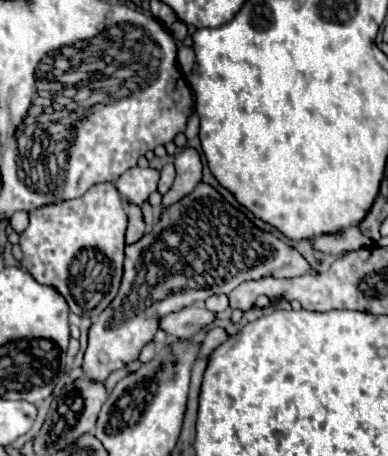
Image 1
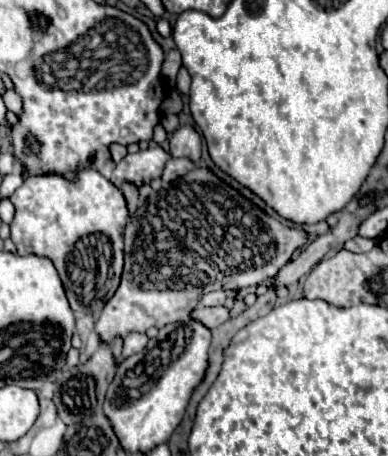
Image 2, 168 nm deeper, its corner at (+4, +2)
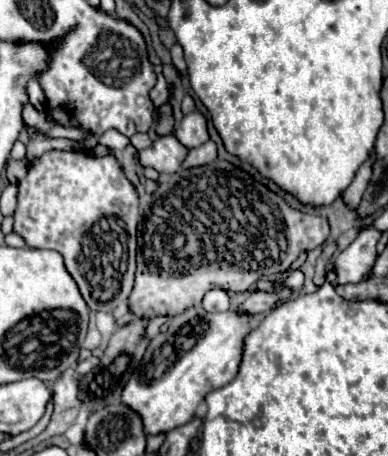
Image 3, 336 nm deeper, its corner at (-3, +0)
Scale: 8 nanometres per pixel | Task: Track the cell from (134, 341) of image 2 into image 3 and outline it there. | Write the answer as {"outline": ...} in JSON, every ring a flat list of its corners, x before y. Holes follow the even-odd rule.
{"outline":[[158,316,156,318,152,318,148,324,146,324,146,330,144,330,144,336,148,336,148,340,152,340,154,336,158,334,158,330,160,330,160,326,166,324,170,318,167,316]]}

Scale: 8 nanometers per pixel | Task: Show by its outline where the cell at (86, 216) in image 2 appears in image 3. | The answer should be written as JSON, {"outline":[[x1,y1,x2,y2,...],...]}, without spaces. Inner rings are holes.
{"outline":[[48,152,40,156,38,160,32,162,28,176,18,184,18,208,14,212,14,232,24,238,28,248,46,248,46,250,56,250,64,256,64,264,70,272,70,276,76,280,80,294,84,296,86,304,90,310,102,310,102,312,112,312,116,306,124,304,132,292,134,284,134,270,136,270,136,226,140,220,140,210,138,210,138,194,136,188,130,184,130,180,124,176,122,168,118,166,118,160,114,156,104,156,104,158,88,158,82,152]]}

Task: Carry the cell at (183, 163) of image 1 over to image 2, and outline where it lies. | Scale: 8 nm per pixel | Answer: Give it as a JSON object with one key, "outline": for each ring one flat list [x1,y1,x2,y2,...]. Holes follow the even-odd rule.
{"outline":[[179,126,171,134,171,156,175,158,191,158,193,162,199,162,201,156,201,136,193,126]]}

